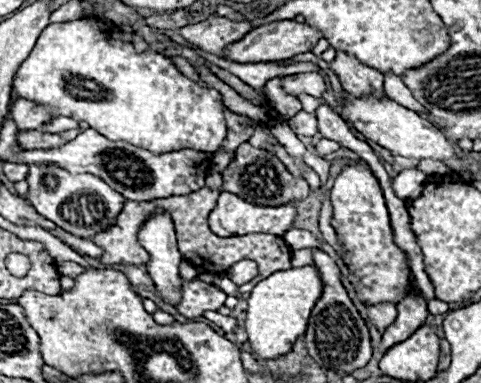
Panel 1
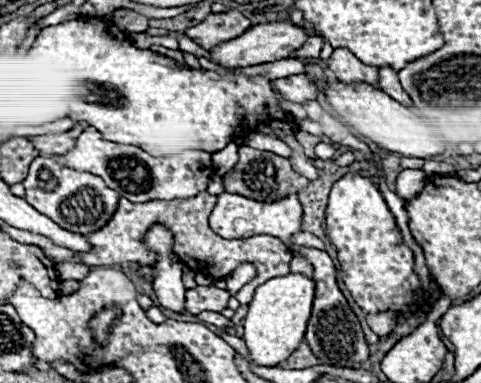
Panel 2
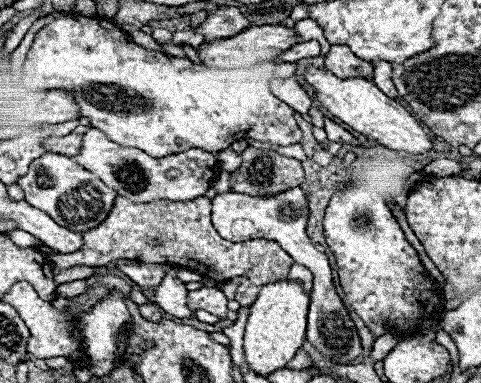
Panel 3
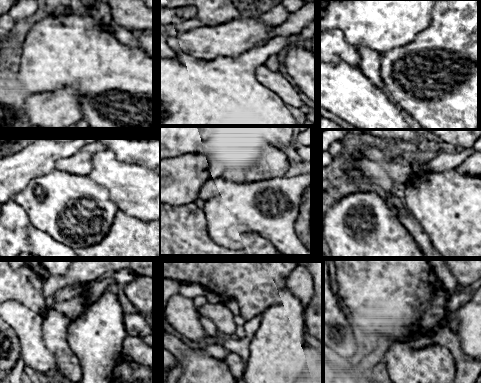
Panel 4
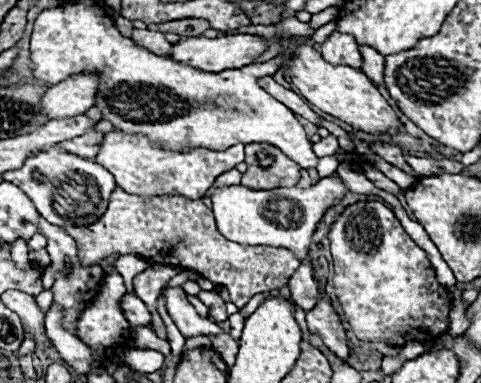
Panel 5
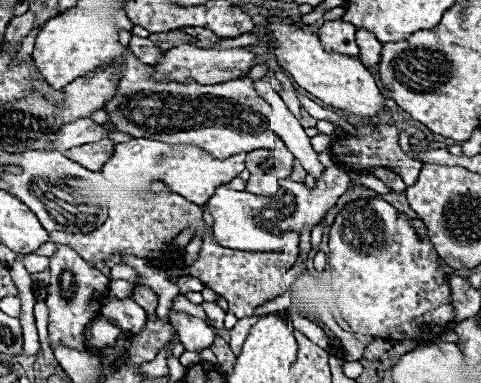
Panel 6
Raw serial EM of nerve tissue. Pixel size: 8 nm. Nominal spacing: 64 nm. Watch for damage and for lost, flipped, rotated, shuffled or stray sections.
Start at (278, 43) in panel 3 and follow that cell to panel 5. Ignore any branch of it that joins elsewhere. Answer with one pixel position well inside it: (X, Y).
(209, 56)

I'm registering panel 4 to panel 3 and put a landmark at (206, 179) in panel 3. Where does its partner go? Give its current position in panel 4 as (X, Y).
(198, 184)

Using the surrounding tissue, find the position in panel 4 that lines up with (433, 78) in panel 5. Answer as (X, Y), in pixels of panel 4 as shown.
(425, 71)

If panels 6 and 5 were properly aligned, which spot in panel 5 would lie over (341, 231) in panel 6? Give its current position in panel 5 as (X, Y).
(343, 240)

